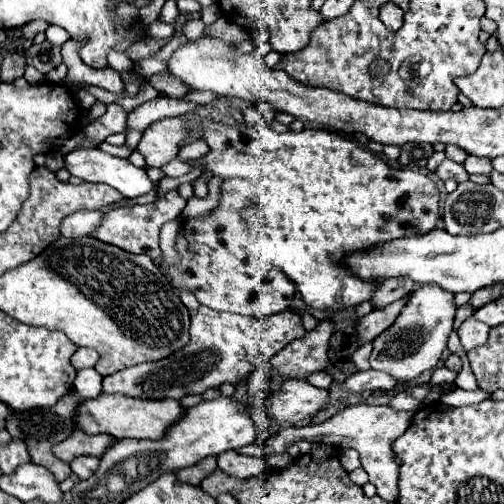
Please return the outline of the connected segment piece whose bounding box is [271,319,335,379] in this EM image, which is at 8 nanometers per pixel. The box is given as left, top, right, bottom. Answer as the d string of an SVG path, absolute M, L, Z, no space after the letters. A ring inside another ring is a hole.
M331 319L319 321L319 325L305 333L305 337L291 341L281 353L271 359L271 371L279 371L283 377L305 379L315 371L323 371L329 363L327 349L335 331Z

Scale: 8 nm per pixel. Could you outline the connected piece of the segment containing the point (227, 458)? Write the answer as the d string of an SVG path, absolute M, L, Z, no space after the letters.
M227 451L217 457L219 469L235 479L249 479L259 475L265 469L265 461L261 457L247 457L235 451Z

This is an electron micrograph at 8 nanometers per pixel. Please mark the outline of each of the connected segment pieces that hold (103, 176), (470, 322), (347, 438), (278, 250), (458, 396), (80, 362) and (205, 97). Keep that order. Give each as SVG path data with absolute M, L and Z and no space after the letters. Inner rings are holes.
M75 149L67 153L65 169L89 183L107 183L123 197L141 197L157 189L157 183L149 179L145 169L99 149Z
M469 317L461 323L459 327L459 339L461 339L461 345L463 345L463 351L471 351L475 347L481 347L485 345L487 341L487 333L489 333L489 327L481 321L475 321L475 317Z
M351 405L327 419L319 425L303 425L303 427L283 427L279 433L267 437L265 441L265 459L277 453L285 453L289 445L299 441L309 443L321 443L321 445L337 445L337 447L351 447L357 449L361 455L361 467L365 467L369 481L377 487L377 495L385 501L397 499L397 479L399 479L399 463L395 461L393 453L393 441L405 433L405 429L411 424L413 411L397 411L393 407L381 407L381 405Z
M205 119L201 121L201 137L205 139L205 143L209 145L209 153L201 159L195 159L193 163L197 167L201 167L203 171L209 171L213 173L215 177L221 177L221 179L233 179L233 177L239 177L239 179L249 179L251 183L259 185L259 193L257 193L257 199L251 207L245 207L241 209L241 217L243 221L249 225L249 233L251 233L251 239L253 239L253 245L249 247L249 251L279 267L283 273L287 273L289 279L293 279L297 283L297 289L303 297L303 301L307 303L307 307L311 309L343 309L343 307L355 307L363 301L369 299L369 293L373 293L375 285L365 285L365 281L357 281L343 265L341 265L341 257L345 253L351 253L351 251L357 251L357 249L365 249L369 245L375 245L375 243L381 243L381 241L393 241L397 237L405 237L405 235L417 235L417 233L427 233L435 227L437 219L439 219L439 209L437 209L437 203L439 203L439 191L437 191L437 185L423 173L417 173L417 171L411 171L411 169L395 169L391 165L387 165L385 161L381 161L377 155L373 155L371 151L359 147L353 139L349 137L343 137L339 135L337 131L327 131L327 129L303 129L299 133L295 131L289 131L289 133L275 133L271 127L255 127L255 125L245 125L245 137L241 135L239 129L235 127L229 127L229 125L223 125L223 123L217 123L213 119Z
M455 387L453 391L441 395L439 401L445 403L445 405L451 405L451 407L461 407L461 405L479 403L479 401L483 401L483 399L487 399L487 397L489 397L489 395L487 395L485 391L481 391L481 389L477 389L477 391L463 391L463 389Z
M81 347L75 351L75 355L71 357L71 363L75 369L85 369L85 367L95 367L99 359L99 353L95 349L89 349L89 347Z
M191 91L183 97L183 100L197 104L208 104L217 98L218 96L211 91Z

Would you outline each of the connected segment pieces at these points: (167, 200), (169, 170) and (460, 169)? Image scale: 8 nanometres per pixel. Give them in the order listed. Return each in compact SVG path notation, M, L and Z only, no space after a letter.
M171 191L171 193L167 193L167 197L163 197L163 199L155 201L155 203L123 207L123 209L107 213L103 223L101 223L101 227L97 227L91 235L101 239L101 241L105 241L105 243L121 247L121 249L125 249L129 253L147 253L149 257L153 257L153 261L157 261L161 257L161 249L159 249L161 227L167 221L177 219L183 213L185 205L187 205L187 201L177 191Z
M175 157L165 167L161 167L161 171L165 173L165 177L181 177L181 175L187 175L191 171L191 165L187 165L179 157Z
M445 159L445 161L437 167L435 173L437 173L437 177L443 179L443 181L455 179L457 183L461 183L461 181L467 181L467 179L469 179L469 173L465 171L465 167L463 167L461 163L451 161L451 159Z

